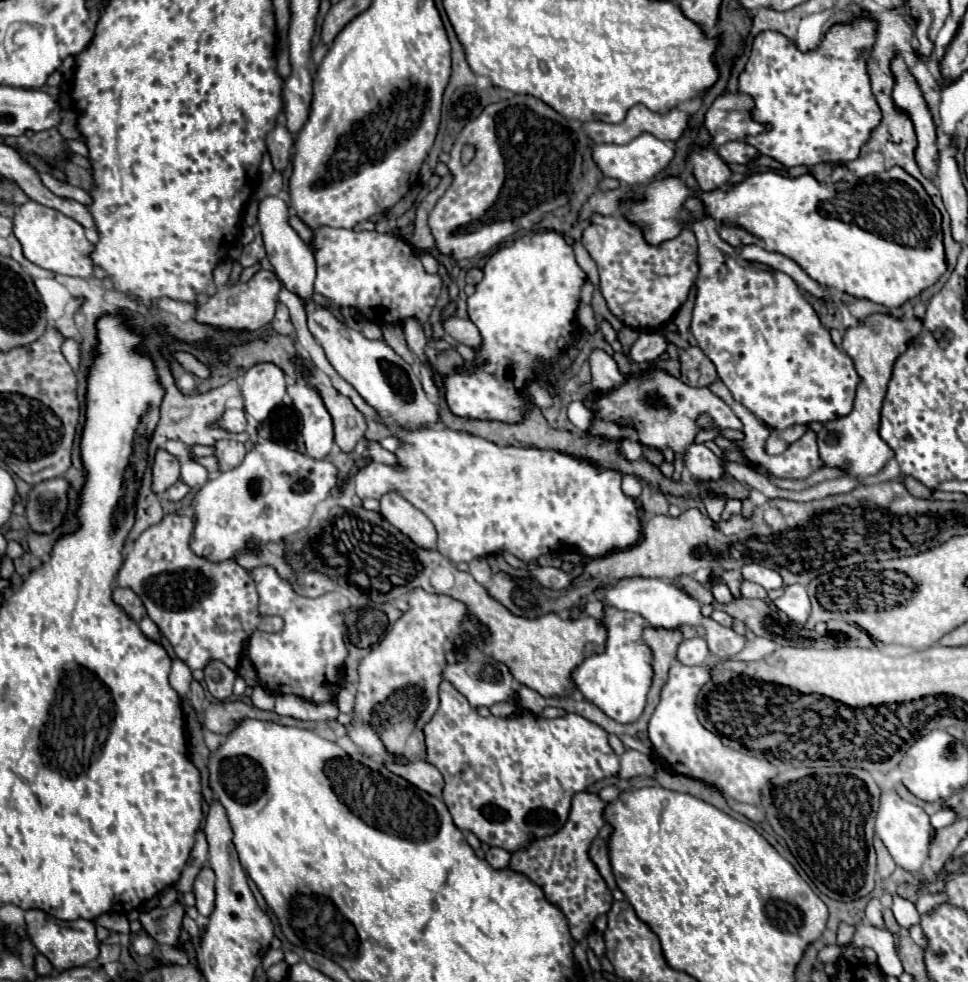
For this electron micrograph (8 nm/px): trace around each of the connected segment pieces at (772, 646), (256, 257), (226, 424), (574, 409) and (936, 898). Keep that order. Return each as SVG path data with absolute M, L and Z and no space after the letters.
M748 636L748 644L746 648L734 656L734 660L760 660L768 654L772 654L776 650L776 642L772 642L770 638L760 638L760 636Z
M256 236L254 242L250 242L250 244L244 246L238 262L240 262L242 266L252 266L252 264L260 262L264 256L266 256L266 252L264 252L264 242L260 240L260 236Z
M226 410L220 424L228 432L244 432L246 430L246 412L244 410Z
M570 402L568 404L568 418L578 430L588 430L588 424L592 422L592 412L582 402Z
M932 892L932 894L928 894L928 896L920 896L918 902L916 902L916 908L918 908L920 914L926 914L926 912L930 912L932 908L940 906L940 904L944 902L944 898L948 900L948 896L946 896L944 892Z

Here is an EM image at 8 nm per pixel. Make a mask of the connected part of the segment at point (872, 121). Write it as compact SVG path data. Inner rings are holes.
M862 14L862 18L858 18L852 26L830 28L822 40L822 46L814 52L800 52L796 44L788 44L780 32L760 32L760 36L754 38L750 60L740 74L740 92L754 98L754 120L772 124L772 130L750 136L746 142L756 146L760 154L782 162L786 168L814 166L820 162L844 164L858 158L862 144L882 118L868 84L868 72L864 68L864 60L868 60L868 48L872 48L872 32L876 32L876 24Z

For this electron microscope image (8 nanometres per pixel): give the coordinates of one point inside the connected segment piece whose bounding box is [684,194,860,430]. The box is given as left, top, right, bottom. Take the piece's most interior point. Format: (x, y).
(769, 347)

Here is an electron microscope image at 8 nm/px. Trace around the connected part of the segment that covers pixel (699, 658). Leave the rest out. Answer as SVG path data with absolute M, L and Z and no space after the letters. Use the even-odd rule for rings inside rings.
M698 636L692 640L684 640L676 655L678 661L687 666L700 665L708 656L710 656L710 650L708 650L706 640Z

